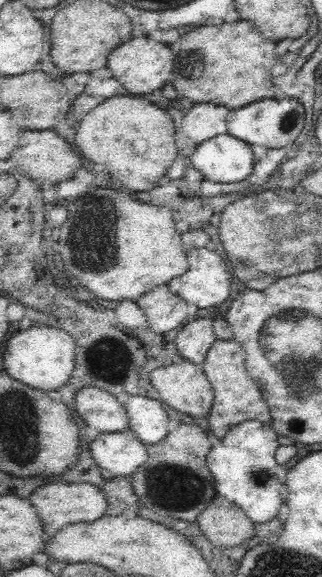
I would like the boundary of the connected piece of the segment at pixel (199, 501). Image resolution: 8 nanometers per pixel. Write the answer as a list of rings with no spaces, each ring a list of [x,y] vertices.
[[[180,424],[167,433],[163,441],[154,445],[148,445],[149,458],[145,465],[138,468],[133,475],[134,492],[139,494],[141,502],[151,508],[153,512],[161,516],[171,516],[179,520],[197,520],[207,506],[215,500],[217,496],[215,480],[211,471],[206,465],[207,453],[211,450],[212,444],[207,439],[207,432],[197,425]]]

